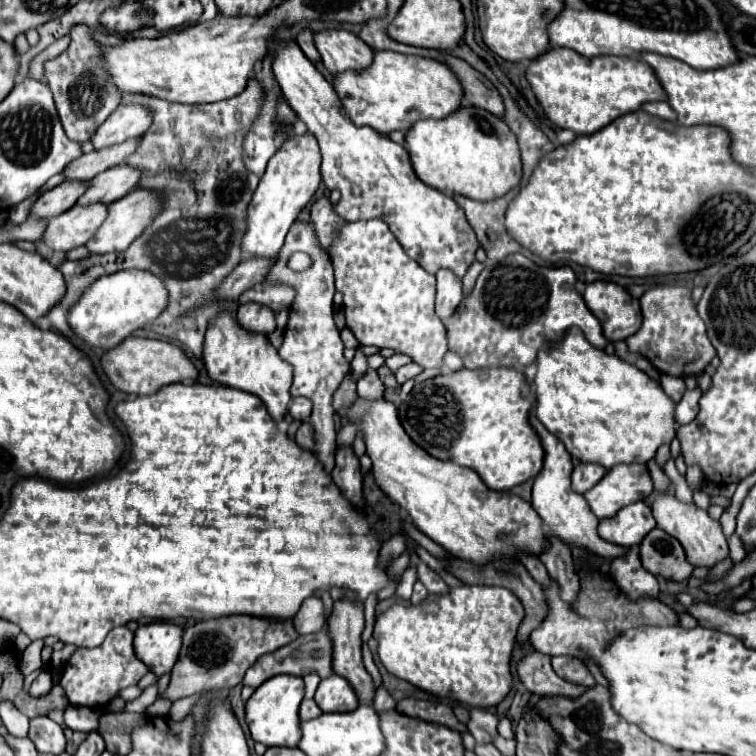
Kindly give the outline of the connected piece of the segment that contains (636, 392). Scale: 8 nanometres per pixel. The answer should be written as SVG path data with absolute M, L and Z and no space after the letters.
M571 329L567 337L557 345L547 345L537 357L537 419L549 433L557 435L567 451L583 463L599 463L611 469L619 463L649 463L661 445L669 445L675 439L675 401L671 401L661 389L659 381L635 365L607 355L603 349L595 349L583 337L579 329Z

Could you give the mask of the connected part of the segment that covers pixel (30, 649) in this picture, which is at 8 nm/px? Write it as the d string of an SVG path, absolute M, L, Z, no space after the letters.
M43 640L33 641L23 652L20 669L24 676L27 676L34 671L43 667L41 659Z

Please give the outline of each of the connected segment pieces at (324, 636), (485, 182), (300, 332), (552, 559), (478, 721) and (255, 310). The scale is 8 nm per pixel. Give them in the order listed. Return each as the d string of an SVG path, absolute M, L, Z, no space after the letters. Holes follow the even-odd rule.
M323 627L321 631L311 633L311 635L301 635L295 641L291 641L289 645L283 645L277 651L259 657L251 665L251 669L245 673L243 685L249 685L249 687L257 689L261 683L265 683L267 679L271 679L275 675L281 675L281 673L299 675L299 677L309 675L309 673L319 673L323 679L329 677L333 673L333 643L331 643L331 637L329 637L329 627Z
M463 107L439 121L419 121L407 133L407 151L423 183L475 201L499 199L517 187L523 177L517 137L503 119L477 107Z
M295 221L293 227L287 233L285 245L279 253L279 261L273 265L271 273L267 275L269 283L287 283L293 285L297 291L297 297L291 305L291 315L289 323L285 327L285 339L279 349L281 359L289 361L295 369L293 373L293 385L291 385L291 395L293 397L307 397L313 401L313 413L309 423L313 425L313 433L317 437L317 447L315 455L321 459L327 471L333 469L335 463L335 425L333 425L333 407L331 399L335 389L339 387L339 381L343 381L345 373L349 371L349 363L343 357L343 341L339 337L339 329L335 327L333 321L333 295L335 295L335 283L333 283L333 267L331 261L327 259L325 251L319 249L315 243L315 233L311 223L301 223ZM303 251L311 257L311 267L305 271L291 271L287 267L287 261L293 253Z
M549 539L549 547L547 547L545 553L541 553L539 559L547 567L553 583L559 587L559 597L565 603L573 605L577 595L579 595L581 583L579 583L577 569L573 565L571 549L559 539Z
M471 709L471 721L467 723L477 743L493 743L497 733L499 717L487 709Z
M245 303L237 309L237 321L255 333L271 333L275 331L275 311L267 305Z

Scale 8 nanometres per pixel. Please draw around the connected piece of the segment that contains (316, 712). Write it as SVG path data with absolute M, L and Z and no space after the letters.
M305 699L303 703L301 703L301 711L299 711L299 715L301 715L301 721L307 721L307 719L313 719L313 717L319 717L323 711L317 707L317 703L313 701L313 699Z

